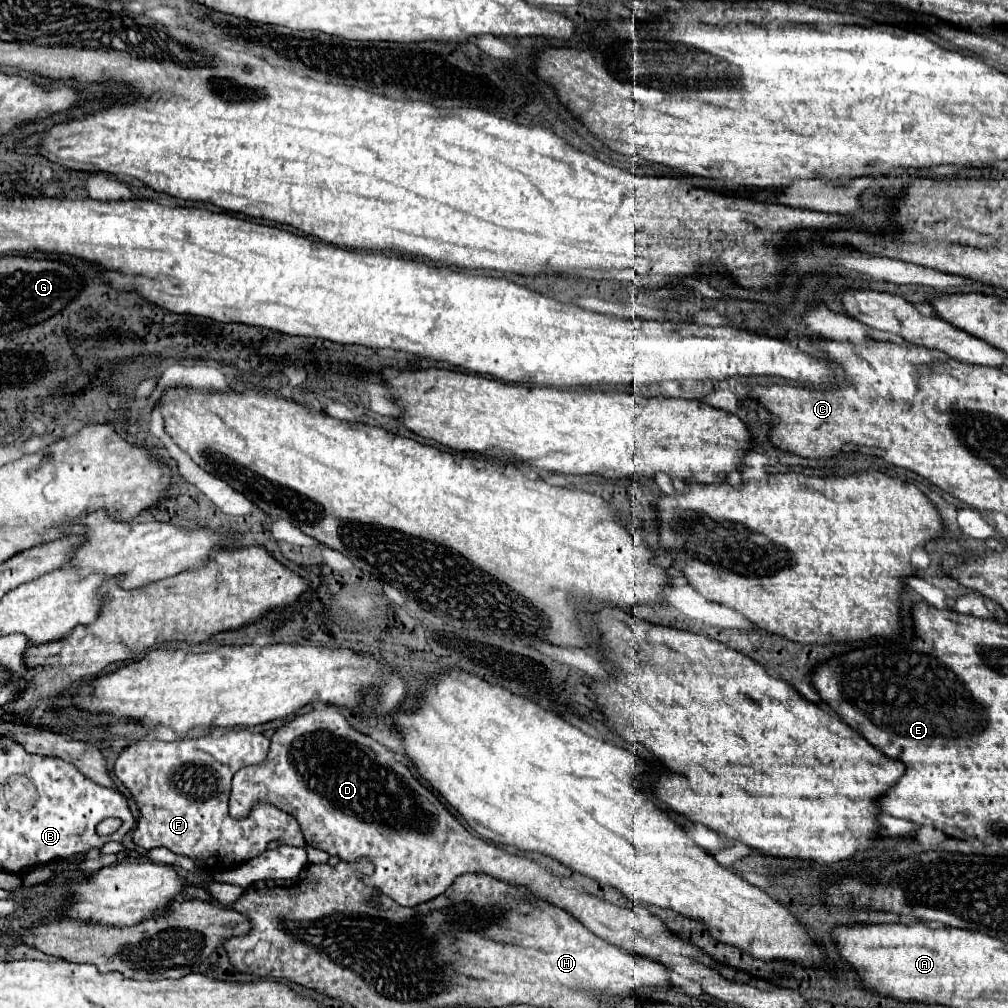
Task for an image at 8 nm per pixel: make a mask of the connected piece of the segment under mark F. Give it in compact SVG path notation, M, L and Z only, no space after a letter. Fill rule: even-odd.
M247 729L241 731L241 761L239 757L229 757L229 765L195 747L193 739L187 737L171 743L143 739L129 745L117 757L113 771L117 779L131 791L137 809L141 811L137 829L133 831L133 843L147 851L155 847L167 847L177 855L201 859L199 865L209 873L229 871L259 857L269 849L271 841L303 847L305 839L293 815L287 815L267 803L255 807L247 819L235 821L229 817L231 779L235 771L247 765L263 763L267 751L269 739ZM177 771L183 771L183 787L179 787L175 781Z

